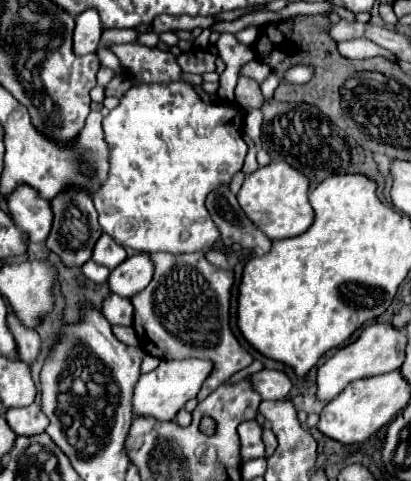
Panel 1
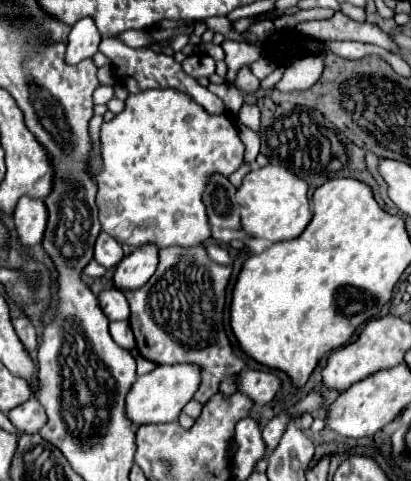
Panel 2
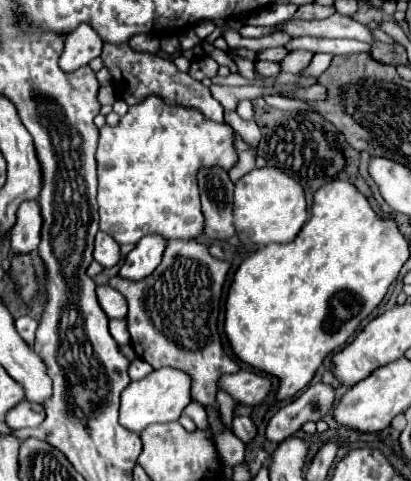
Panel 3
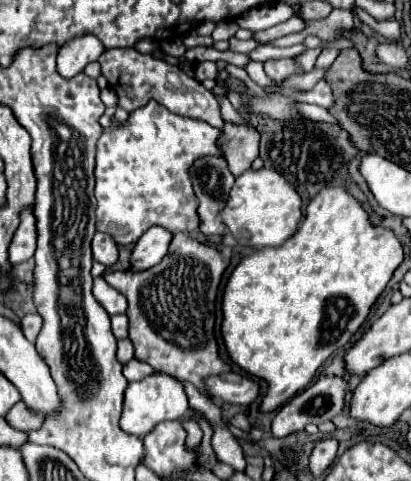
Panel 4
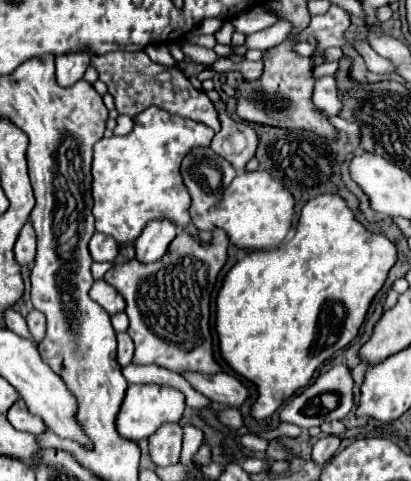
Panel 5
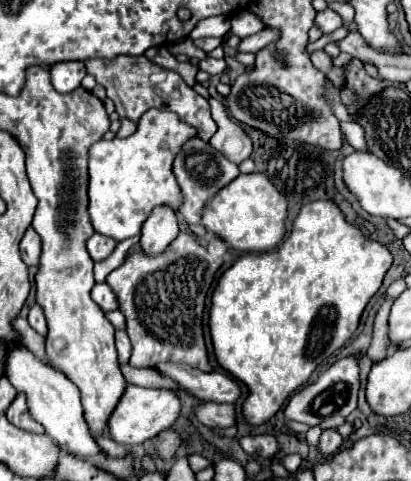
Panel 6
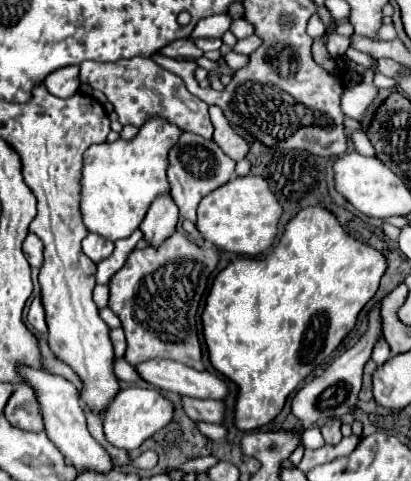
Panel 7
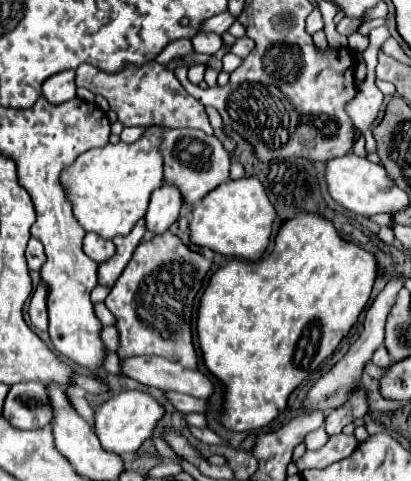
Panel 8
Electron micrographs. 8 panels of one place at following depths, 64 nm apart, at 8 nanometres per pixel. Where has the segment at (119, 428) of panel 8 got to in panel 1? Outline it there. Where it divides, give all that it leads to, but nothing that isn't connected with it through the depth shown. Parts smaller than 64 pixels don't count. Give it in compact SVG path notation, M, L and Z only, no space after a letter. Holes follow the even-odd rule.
M188 358L188 360L162 360L160 366L148 374L142 374L136 382L132 396L132 412L136 416L152 416L156 420L174 420L180 408L192 398L196 398L202 382L208 378L212 364L208 360Z

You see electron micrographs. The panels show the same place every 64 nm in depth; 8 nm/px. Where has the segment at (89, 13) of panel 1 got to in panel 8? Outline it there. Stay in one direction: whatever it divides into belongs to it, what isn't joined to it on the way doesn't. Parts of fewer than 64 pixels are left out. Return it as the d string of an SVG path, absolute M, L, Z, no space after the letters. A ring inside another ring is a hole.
M58 72L56 76L48 78L42 86L42 96L50 104L64 104L76 96L74 72Z

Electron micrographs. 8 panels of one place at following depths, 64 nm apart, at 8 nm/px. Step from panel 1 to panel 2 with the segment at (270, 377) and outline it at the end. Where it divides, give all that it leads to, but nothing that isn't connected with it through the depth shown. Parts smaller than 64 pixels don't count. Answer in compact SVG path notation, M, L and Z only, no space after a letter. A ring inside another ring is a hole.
M242 370L236 376L236 386L240 394L246 394L254 404L268 404L280 390L280 380L270 372Z

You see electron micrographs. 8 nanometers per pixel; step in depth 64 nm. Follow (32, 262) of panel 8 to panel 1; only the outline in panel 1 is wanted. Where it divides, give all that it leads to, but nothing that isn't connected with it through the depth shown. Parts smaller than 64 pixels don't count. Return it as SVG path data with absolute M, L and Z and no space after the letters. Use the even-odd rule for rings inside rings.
M18 186L6 202L14 224L26 232L30 242L44 242L48 238L52 226L52 208L48 200L40 198L34 188Z

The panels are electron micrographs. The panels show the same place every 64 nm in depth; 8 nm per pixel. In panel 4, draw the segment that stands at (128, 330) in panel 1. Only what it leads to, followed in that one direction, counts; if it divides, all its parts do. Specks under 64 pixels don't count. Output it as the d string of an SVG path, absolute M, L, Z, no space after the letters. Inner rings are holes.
M126 314L112 316L112 332L118 340L128 338L128 318L126 318Z

